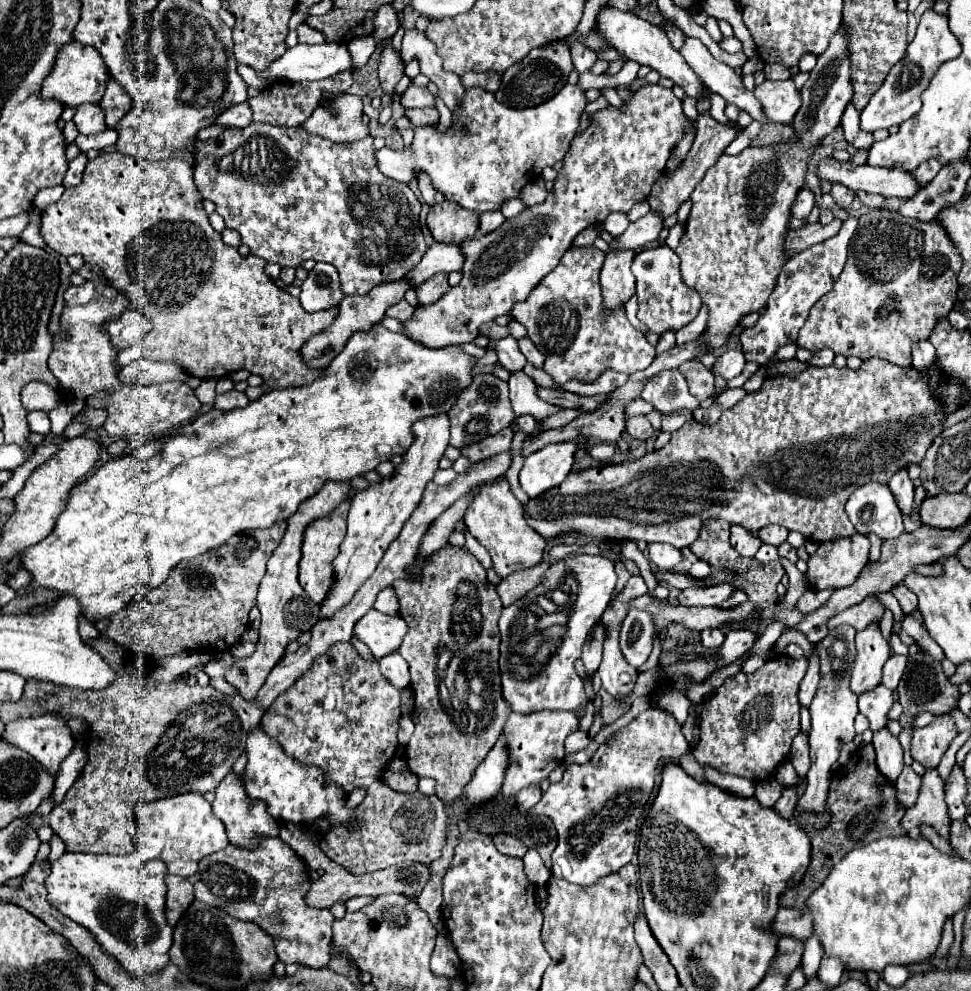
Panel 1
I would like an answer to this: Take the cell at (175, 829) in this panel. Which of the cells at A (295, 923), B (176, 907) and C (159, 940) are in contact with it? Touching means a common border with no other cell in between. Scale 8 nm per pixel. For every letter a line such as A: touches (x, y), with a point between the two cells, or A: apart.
A: touches (205, 856)
B: touches (177, 875)
C: touches (159, 859)

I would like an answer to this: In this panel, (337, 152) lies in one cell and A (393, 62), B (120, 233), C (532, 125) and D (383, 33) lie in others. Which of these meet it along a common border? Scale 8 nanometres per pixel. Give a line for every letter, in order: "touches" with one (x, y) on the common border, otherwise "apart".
A: apart
B: touches (195, 184)
C: touches (382, 172)
D: apart

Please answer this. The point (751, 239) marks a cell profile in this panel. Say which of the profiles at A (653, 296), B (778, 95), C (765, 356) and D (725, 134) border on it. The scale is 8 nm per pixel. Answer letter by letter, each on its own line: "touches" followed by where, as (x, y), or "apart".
A: touches (683, 280)
B: touches (799, 108)
C: touches (775, 285)
D: touches (705, 174)

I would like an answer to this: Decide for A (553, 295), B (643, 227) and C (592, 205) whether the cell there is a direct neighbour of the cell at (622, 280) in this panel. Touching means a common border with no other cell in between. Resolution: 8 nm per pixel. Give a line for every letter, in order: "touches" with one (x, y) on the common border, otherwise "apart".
A: touches (602, 289)
B: touches (622, 249)
C: apart

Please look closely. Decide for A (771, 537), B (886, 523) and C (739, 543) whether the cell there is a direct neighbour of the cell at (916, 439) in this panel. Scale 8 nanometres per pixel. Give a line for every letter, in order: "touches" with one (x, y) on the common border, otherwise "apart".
A: touches (776, 524)
B: touches (851, 494)
C: touches (744, 528)

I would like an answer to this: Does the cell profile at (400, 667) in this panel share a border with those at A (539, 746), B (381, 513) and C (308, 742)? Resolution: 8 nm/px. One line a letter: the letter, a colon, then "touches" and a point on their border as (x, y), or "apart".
A: apart
B: apart
C: touches (386, 678)

